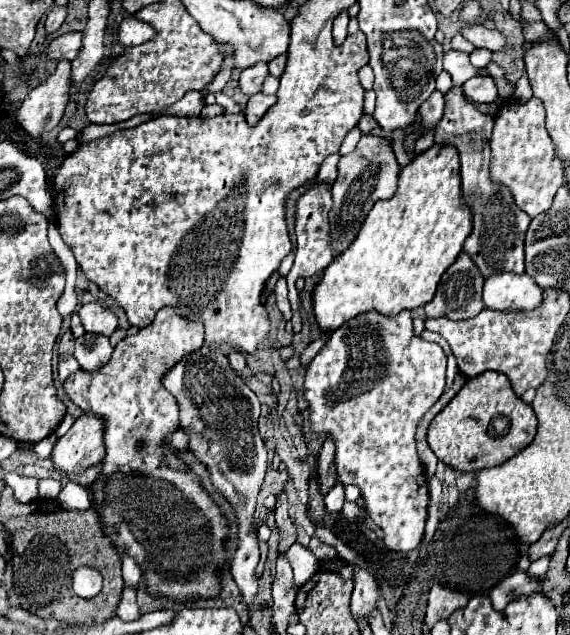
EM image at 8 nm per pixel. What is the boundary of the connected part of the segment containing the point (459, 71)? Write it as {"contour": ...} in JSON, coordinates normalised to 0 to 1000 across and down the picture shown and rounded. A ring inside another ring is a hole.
{"contour":[[[802,79],[781,82],[781,88],[777,88],[777,110],[784,110],[795,120],[795,132],[812,132],[837,113],[854,117],[854,110],[840,110],[840,107],[826,104],[823,85],[802,82]]]}

